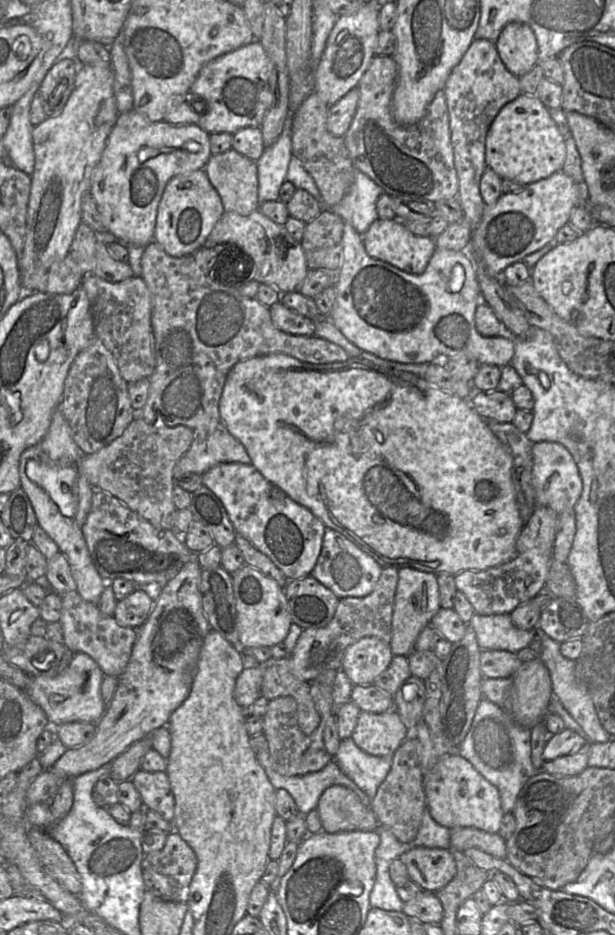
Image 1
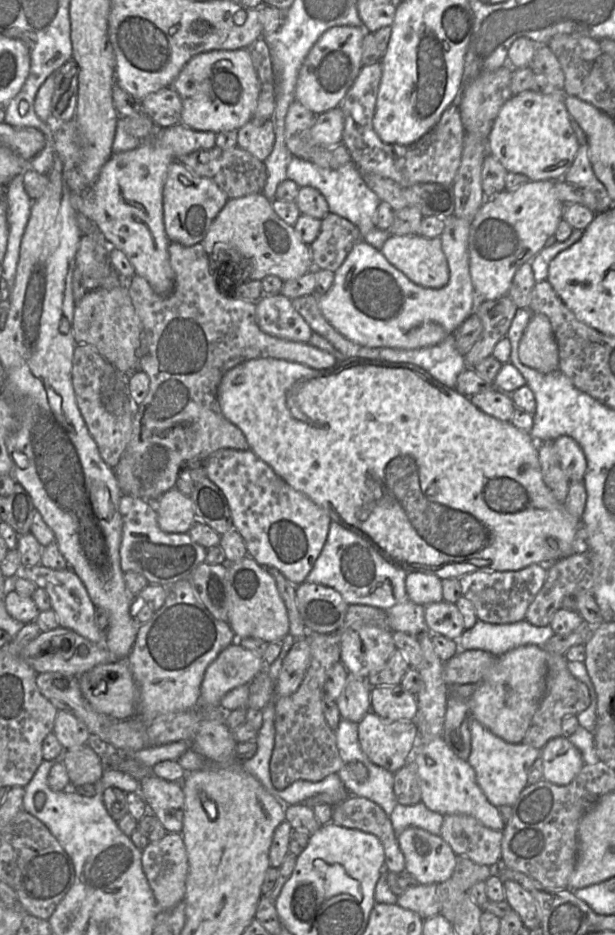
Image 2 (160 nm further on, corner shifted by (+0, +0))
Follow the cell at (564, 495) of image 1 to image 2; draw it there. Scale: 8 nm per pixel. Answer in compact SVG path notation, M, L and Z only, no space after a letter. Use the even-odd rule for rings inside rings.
M559 436L552 441L558 455L560 466L572 481L583 481L587 463L580 445L570 436Z

